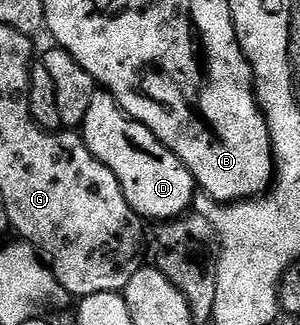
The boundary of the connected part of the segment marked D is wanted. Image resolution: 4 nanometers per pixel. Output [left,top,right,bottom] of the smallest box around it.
[81,93,193,221]

